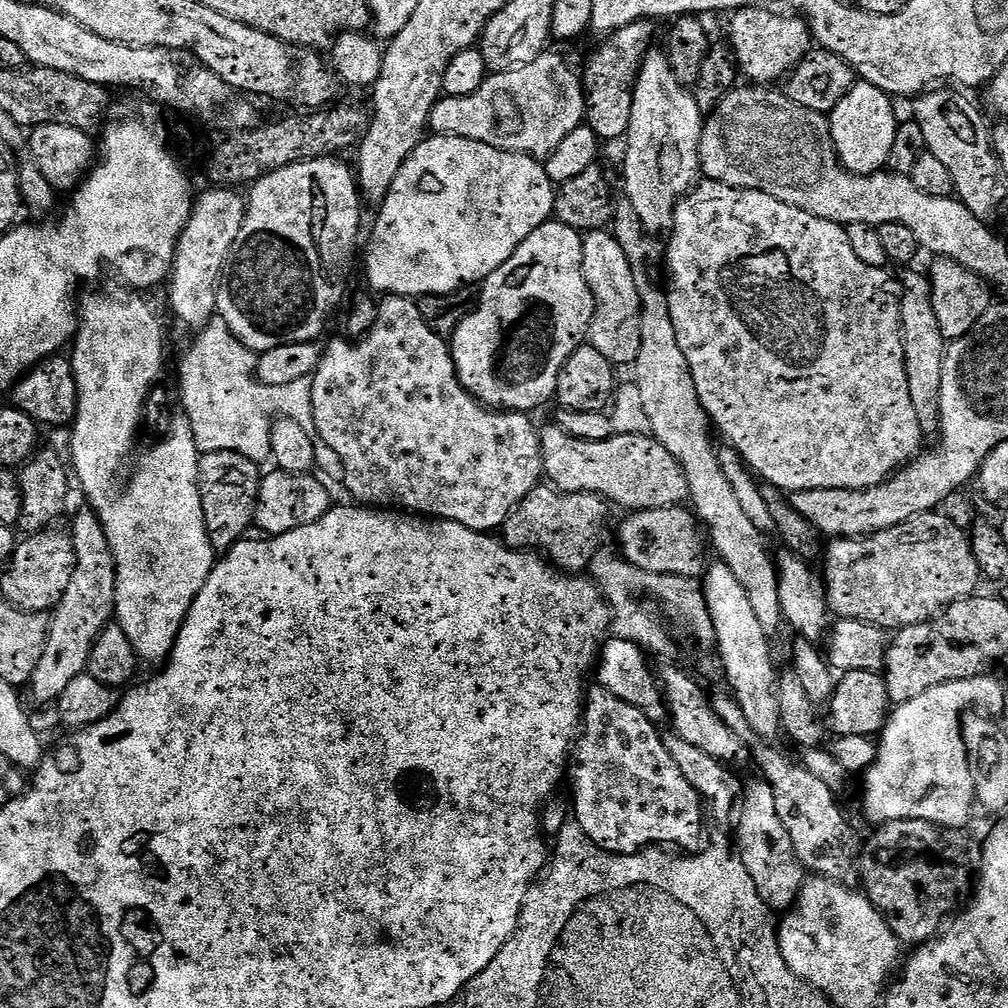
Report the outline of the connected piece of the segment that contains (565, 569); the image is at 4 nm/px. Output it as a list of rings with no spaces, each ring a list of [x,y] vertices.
[[[541,483],[508,515],[502,539],[510,548],[539,550],[561,573],[580,574],[602,547],[604,527],[608,524],[609,501],[593,492],[562,492],[551,483]]]

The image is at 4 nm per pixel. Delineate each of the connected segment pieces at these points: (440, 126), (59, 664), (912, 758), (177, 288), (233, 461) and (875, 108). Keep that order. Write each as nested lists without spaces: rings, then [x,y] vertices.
[[[546,50],[534,62],[517,68],[507,68],[505,72],[493,72],[469,96],[445,95],[432,108],[428,128],[438,136],[470,138],[474,142],[486,142],[498,150],[517,152],[523,156],[548,157],[555,147],[572,130],[583,125],[586,120],[586,97],[581,73],[576,72],[553,50]]]
[[[87,506],[81,508],[70,525],[76,555],[74,572],[62,598],[50,613],[46,646],[30,681],[32,696],[40,706],[59,700],[68,683],[86,671],[90,650],[116,611],[116,567],[112,551],[96,513]]]
[[[992,674],[969,676],[966,679],[938,683],[923,694],[897,705],[879,733],[875,762],[864,774],[864,812],[879,826],[890,821],[930,821],[953,830],[966,830],[976,811],[976,787],[961,738],[960,719],[966,711],[977,710],[997,714],[1006,704],[1001,682]]]
[[[212,186],[209,187],[209,192],[199,193],[198,199],[192,205],[192,216],[188,219],[188,224],[184,228],[184,233],[181,234],[180,240],[176,244],[176,257],[172,259],[172,271],[170,273],[170,284],[172,286],[168,290],[168,304],[172,307],[172,312],[185,324],[186,327],[192,328],[191,330],[202,330],[206,328],[209,324],[213,323],[214,317],[217,315],[216,311],[216,299],[218,298],[218,290],[220,289],[220,280],[224,276],[224,263],[227,262],[228,256],[232,253],[232,247],[234,242],[238,238],[238,234],[242,230],[244,225],[244,214],[246,211],[246,200],[243,195],[239,196],[239,191],[233,190],[228,186]]]
[[[205,452],[200,462],[200,498],[202,514],[212,547],[227,550],[245,539],[243,528],[252,528],[256,518],[256,499],[260,493],[262,468],[259,463],[237,452]]]
[[[856,82],[832,109],[830,119],[836,153],[840,155],[844,167],[854,174],[869,176],[888,168],[898,123],[896,108],[892,104],[895,104],[893,97],[878,86]]]

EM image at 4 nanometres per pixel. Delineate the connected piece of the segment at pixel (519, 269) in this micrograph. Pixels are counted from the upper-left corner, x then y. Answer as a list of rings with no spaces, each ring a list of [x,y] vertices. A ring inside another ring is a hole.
[[[550,218],[524,239],[506,263],[484,279],[480,301],[450,337],[456,373],[475,400],[497,410],[528,414],[531,408],[540,408],[555,397],[558,374],[570,354],[587,341],[596,309],[596,299],[582,270],[583,245],[584,236],[575,228]]]

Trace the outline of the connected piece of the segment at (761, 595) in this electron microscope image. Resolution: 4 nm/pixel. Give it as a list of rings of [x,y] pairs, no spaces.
[[[627,198],[616,200],[610,231],[616,237],[618,246],[622,246],[632,267],[634,286],[638,286],[642,347],[638,350],[634,365],[634,383],[638,386],[638,394],[642,394],[642,410],[646,410],[648,432],[656,437],[659,444],[666,446],[666,450],[670,450],[684,471],[691,511],[696,513],[706,529],[711,547],[713,544],[720,555],[717,557],[742,584],[742,590],[746,592],[750,607],[758,618],[758,626],[762,626],[769,638],[775,637],[775,632],[784,624],[784,615],[778,602],[773,553],[764,549],[765,535],[754,526],[754,522],[750,522],[750,518],[746,518],[738,498],[734,498],[734,490],[730,490],[730,482],[726,482],[726,474],[722,474],[717,445],[712,445],[713,433],[710,431],[708,413],[700,404],[686,354],[682,354],[678,334],[674,334],[674,322],[670,322],[668,293],[661,285],[659,288],[648,273],[648,251],[652,248],[648,241],[651,240],[649,233],[644,231],[642,218],[638,218],[637,211]]]

